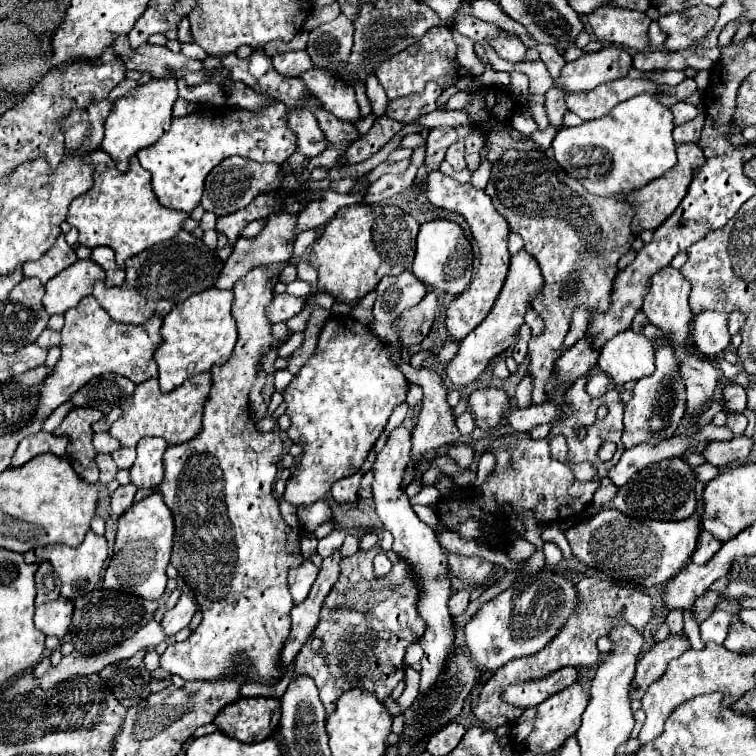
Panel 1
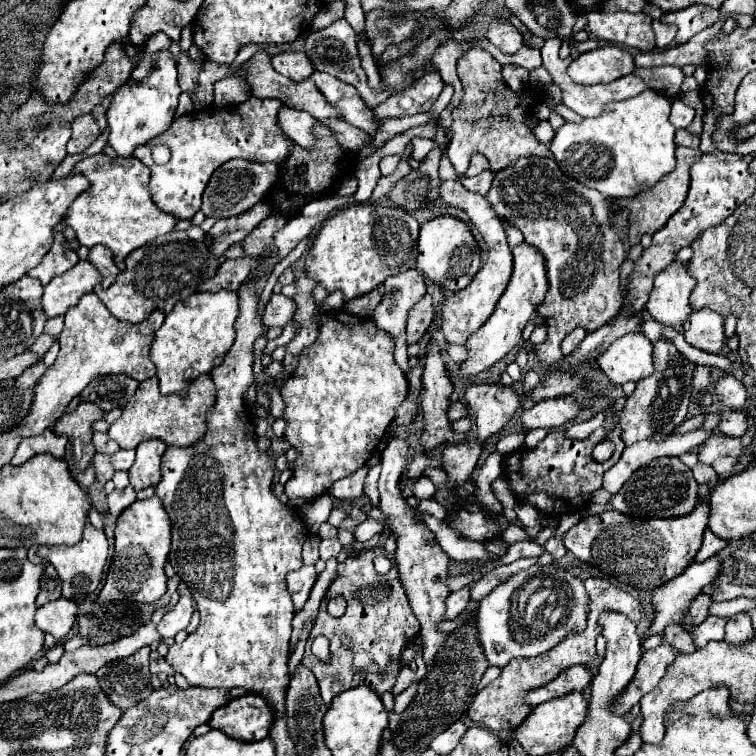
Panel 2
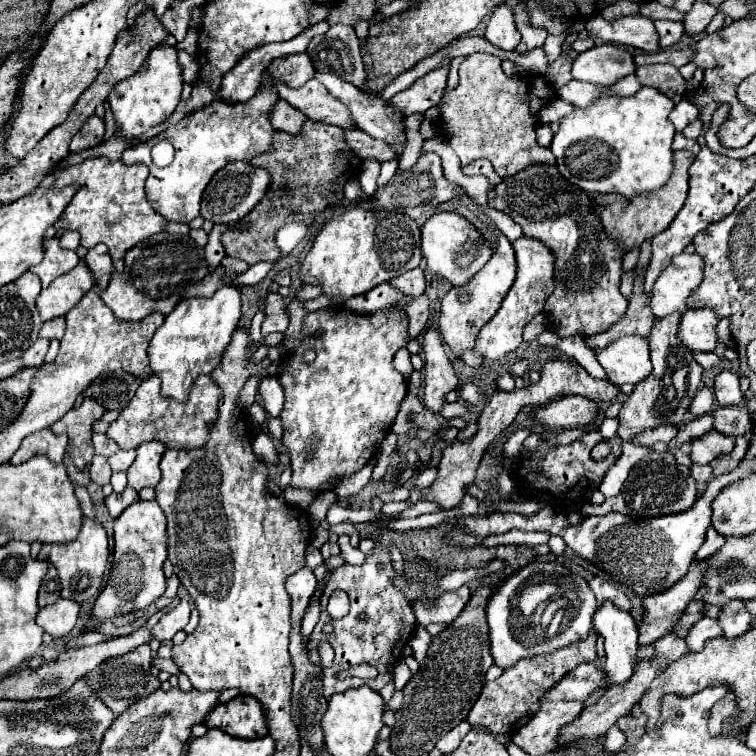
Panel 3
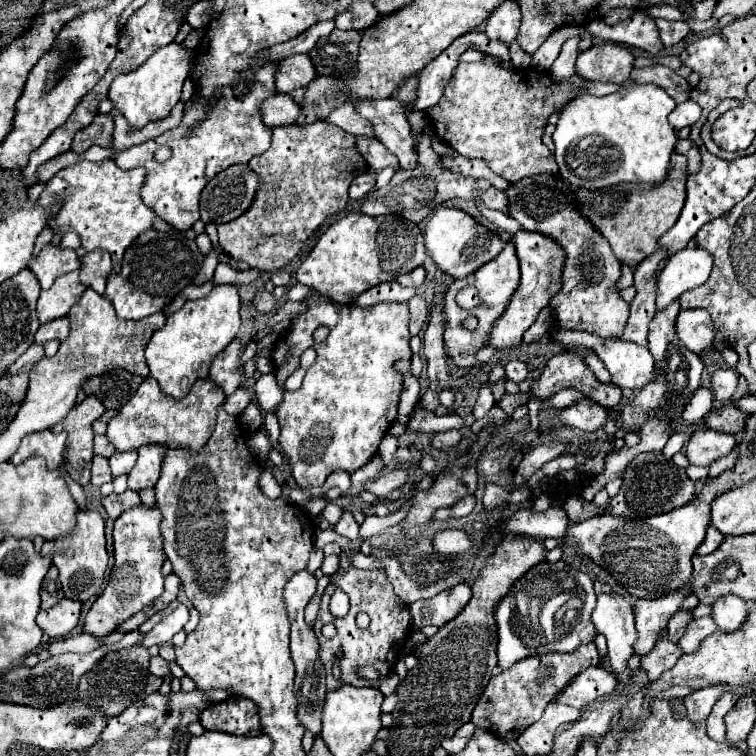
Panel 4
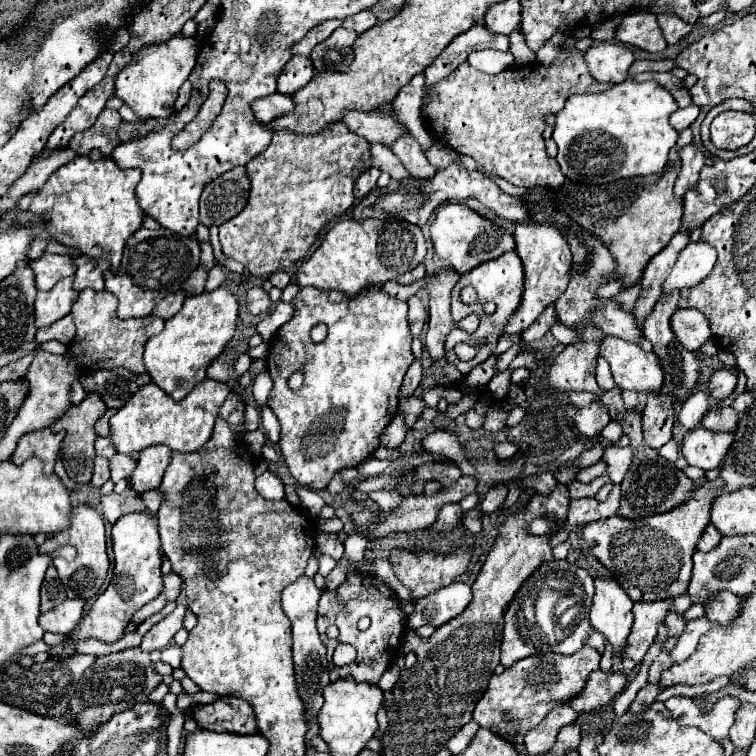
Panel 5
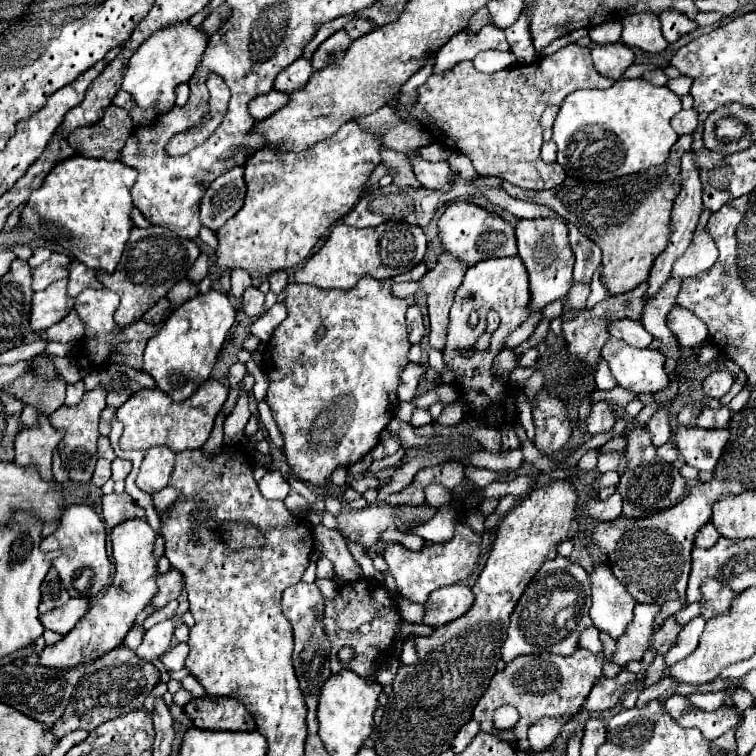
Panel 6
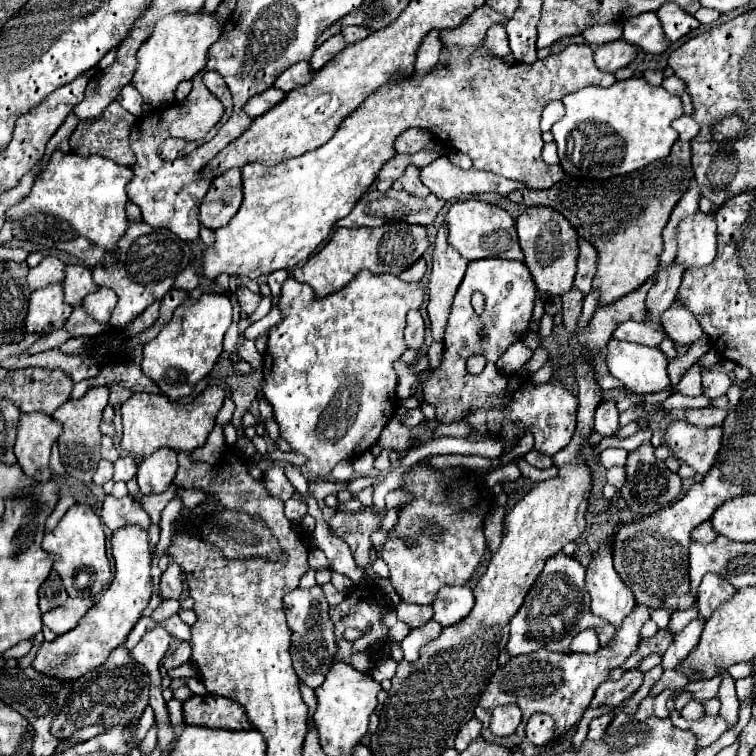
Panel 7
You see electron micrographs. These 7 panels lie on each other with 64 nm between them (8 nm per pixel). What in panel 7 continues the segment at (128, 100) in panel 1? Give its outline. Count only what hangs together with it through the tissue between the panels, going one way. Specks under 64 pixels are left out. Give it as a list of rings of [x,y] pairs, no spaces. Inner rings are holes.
[[[198,12],[192,16],[166,16],[156,24],[148,42],[140,46],[136,54],[138,68],[130,80],[130,86],[134,86],[140,92],[144,104],[148,106],[162,108],[172,104],[176,86],[184,80],[192,80],[192,76],[204,68],[206,52],[210,44],[216,42],[216,36],[220,36],[220,32],[222,26],[214,22],[214,14],[200,16]]]

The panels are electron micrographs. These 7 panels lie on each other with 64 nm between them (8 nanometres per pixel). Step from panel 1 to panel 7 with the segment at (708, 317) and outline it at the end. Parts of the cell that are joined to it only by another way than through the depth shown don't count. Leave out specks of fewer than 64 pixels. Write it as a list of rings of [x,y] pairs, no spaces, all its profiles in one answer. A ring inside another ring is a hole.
[[[684,306],[668,308],[668,312],[664,312],[662,316],[662,326],[664,332],[674,340],[674,344],[680,346],[690,346],[704,334],[700,322]]]

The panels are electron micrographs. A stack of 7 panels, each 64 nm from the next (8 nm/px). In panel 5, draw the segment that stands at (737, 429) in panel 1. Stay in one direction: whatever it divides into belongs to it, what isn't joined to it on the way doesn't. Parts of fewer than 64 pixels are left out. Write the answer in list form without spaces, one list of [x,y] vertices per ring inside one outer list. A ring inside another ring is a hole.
[[[732,406],[710,408],[702,418],[702,426],[708,430],[716,430],[716,432],[736,432],[738,412]]]

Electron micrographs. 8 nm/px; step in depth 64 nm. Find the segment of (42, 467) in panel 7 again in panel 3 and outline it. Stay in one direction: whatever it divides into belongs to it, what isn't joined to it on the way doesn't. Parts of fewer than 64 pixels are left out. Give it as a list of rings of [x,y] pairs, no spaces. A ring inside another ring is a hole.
[[[40,430],[40,432],[34,432],[32,436],[26,436],[22,440],[18,452],[12,456],[10,462],[14,466],[18,466],[36,454],[46,454],[52,462],[58,464],[64,458],[66,444],[68,444],[68,438],[64,434],[56,436],[52,430]]]

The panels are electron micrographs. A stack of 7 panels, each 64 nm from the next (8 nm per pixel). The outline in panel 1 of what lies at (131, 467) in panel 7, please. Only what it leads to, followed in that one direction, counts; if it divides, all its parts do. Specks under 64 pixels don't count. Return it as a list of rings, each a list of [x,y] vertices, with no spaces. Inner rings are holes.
[[[118,448],[116,452],[112,452],[112,458],[118,468],[130,468],[136,460],[136,448]]]

